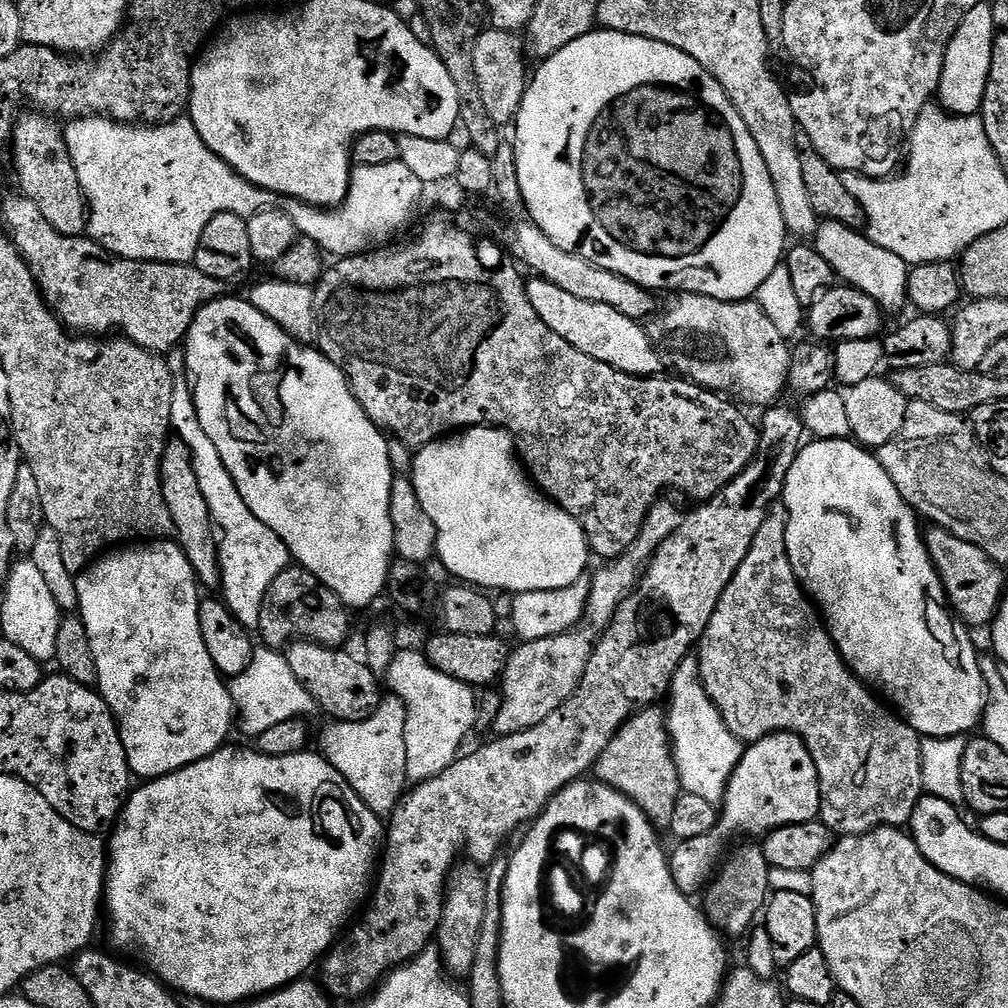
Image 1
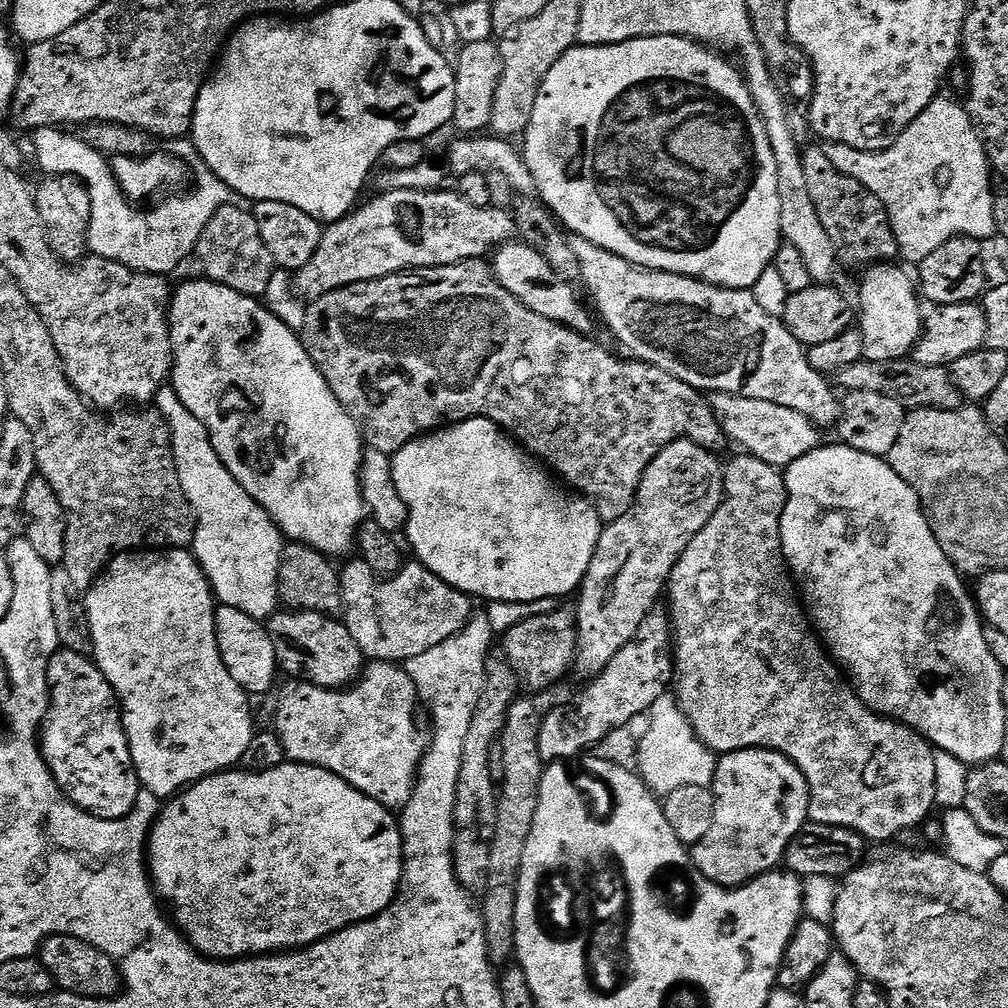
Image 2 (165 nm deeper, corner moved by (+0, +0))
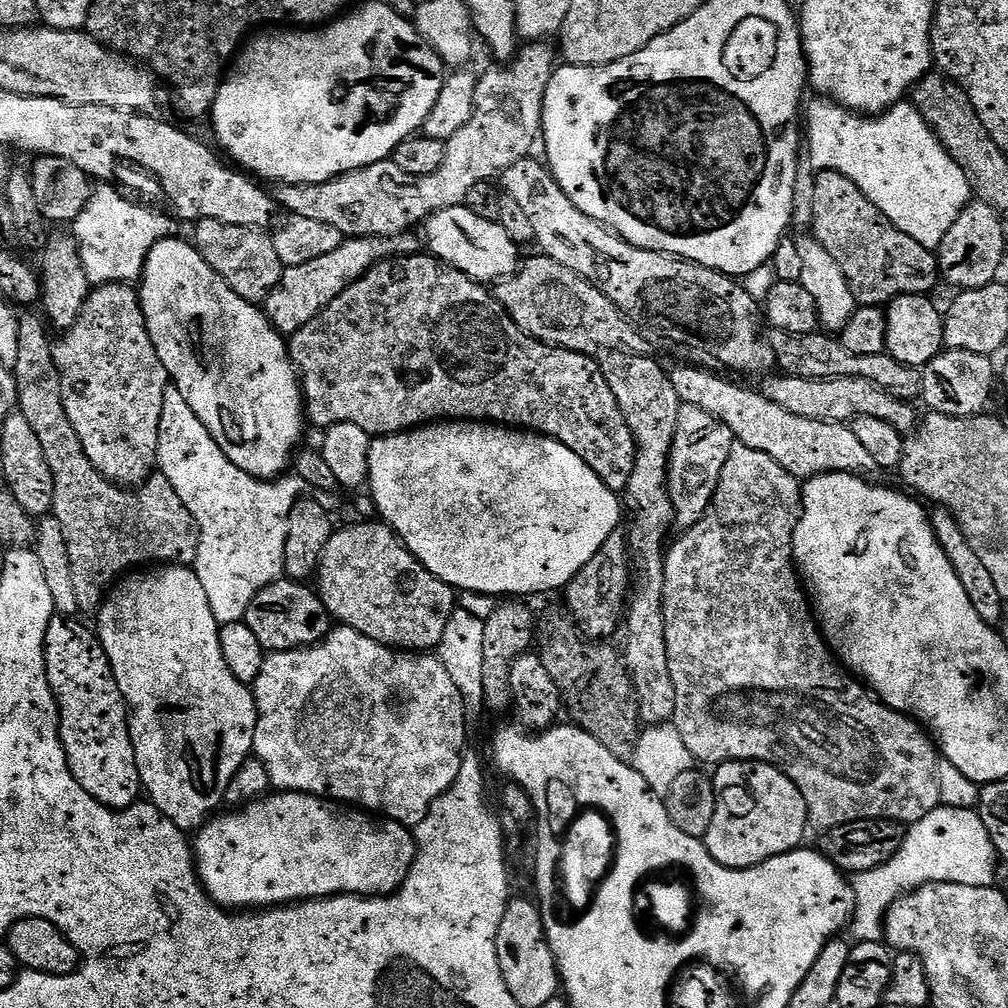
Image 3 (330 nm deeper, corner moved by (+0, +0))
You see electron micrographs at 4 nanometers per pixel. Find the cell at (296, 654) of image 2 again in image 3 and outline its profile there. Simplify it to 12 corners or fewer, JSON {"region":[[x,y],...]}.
{"region":[[278,579],[244,623],[265,653],[308,648],[334,622],[319,593]]}

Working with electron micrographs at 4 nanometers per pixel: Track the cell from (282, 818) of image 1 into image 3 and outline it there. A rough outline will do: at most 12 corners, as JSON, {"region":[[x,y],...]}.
{"region":[[276,790],[195,833],[215,904],[390,896],[396,820]]}

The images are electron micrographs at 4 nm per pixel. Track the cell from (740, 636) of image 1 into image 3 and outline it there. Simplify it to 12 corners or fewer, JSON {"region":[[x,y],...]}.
{"region":[[733,443],[671,541],[693,761],[757,760],[808,823],[917,824],[941,757],[828,647],[802,484]]}

